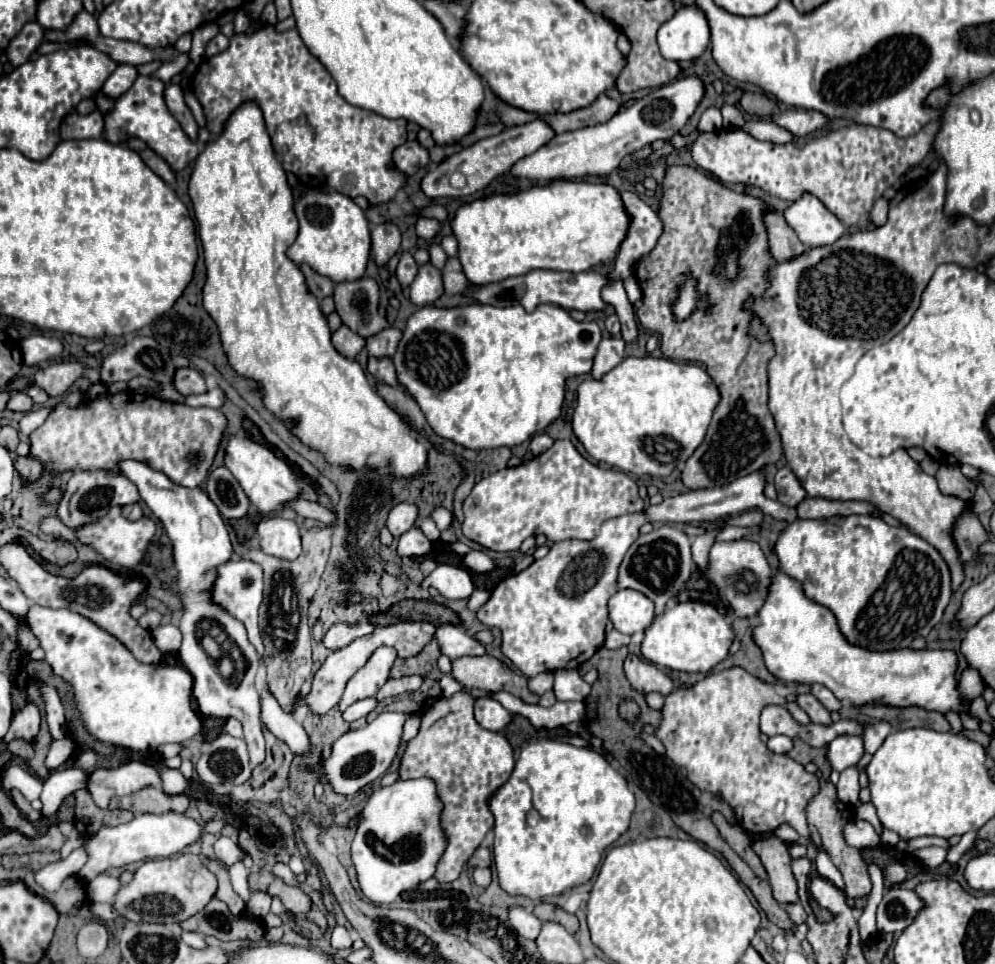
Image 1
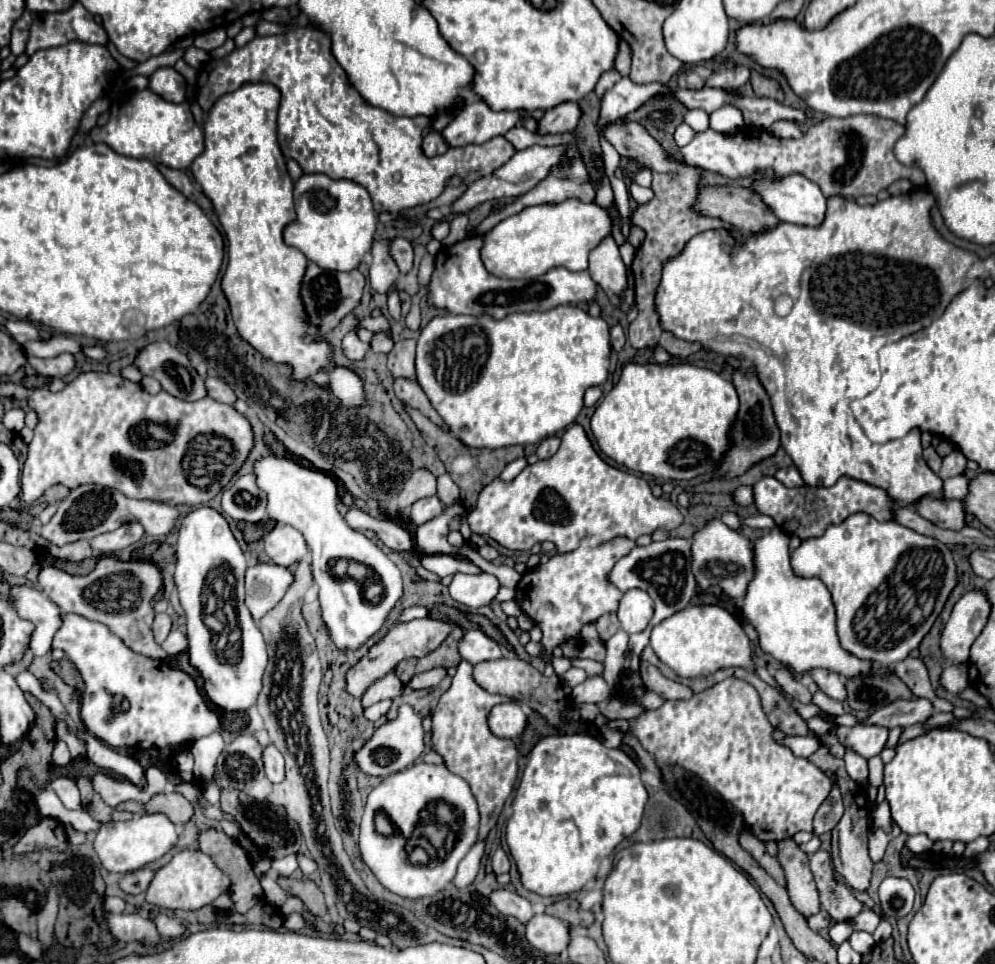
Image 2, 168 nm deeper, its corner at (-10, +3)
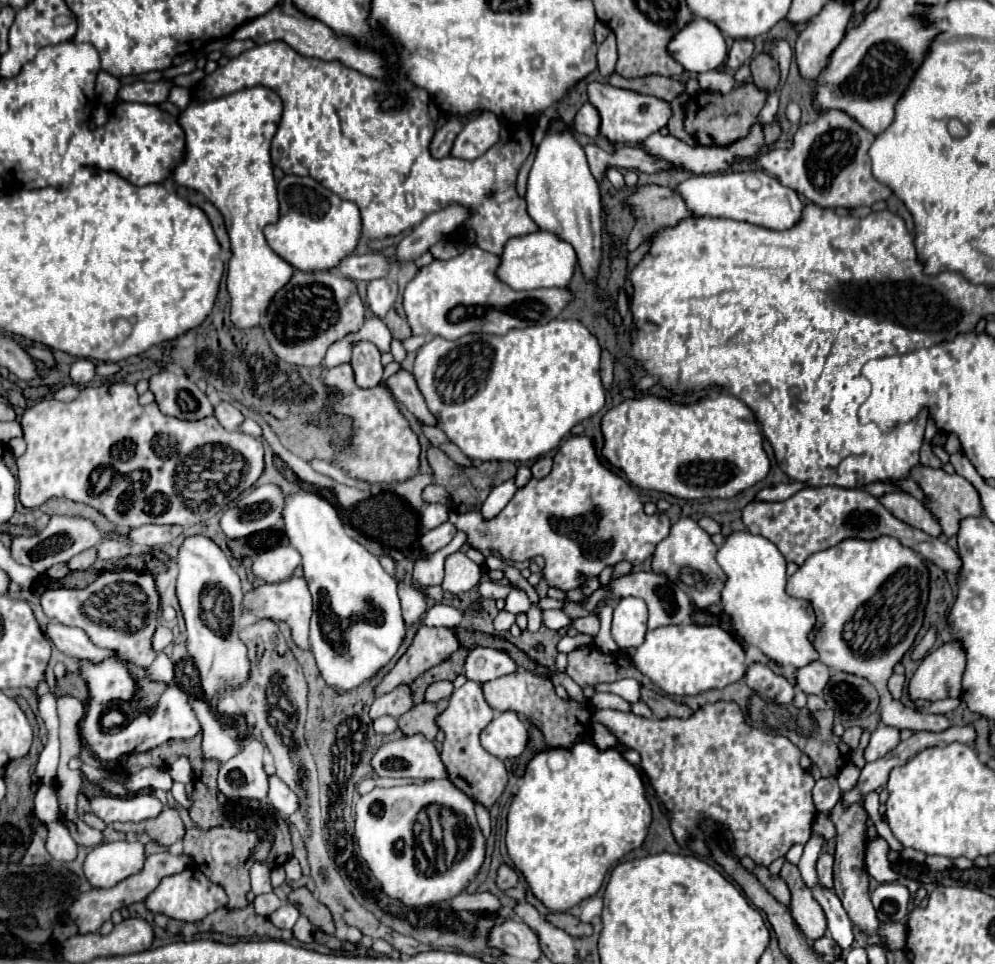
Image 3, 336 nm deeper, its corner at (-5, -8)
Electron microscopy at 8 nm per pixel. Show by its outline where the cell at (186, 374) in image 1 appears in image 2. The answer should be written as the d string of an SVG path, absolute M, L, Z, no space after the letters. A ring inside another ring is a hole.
M207 378L205 384L207 384L211 398L215 398L217 402L223 402L223 404L235 404L235 400L237 400L235 392L221 378Z

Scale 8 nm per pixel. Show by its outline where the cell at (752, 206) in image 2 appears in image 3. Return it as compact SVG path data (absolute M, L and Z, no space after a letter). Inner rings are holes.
M646 185L638 189L626 203L634 207L636 225L626 241L626 249L634 251L648 235L658 229L674 227L684 219L696 217L682 195L670 187L660 185Z

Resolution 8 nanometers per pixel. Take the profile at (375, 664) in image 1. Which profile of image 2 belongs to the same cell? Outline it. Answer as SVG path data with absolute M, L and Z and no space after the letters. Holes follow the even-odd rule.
M391 672L391 674L387 674L385 678L381 678L379 682L375 682L375 684L365 692L365 696L363 696L361 702L363 702L363 706L367 708L367 706L373 706L375 702L381 702L381 700L393 700L393 698L401 696L403 690L405 690L403 682Z

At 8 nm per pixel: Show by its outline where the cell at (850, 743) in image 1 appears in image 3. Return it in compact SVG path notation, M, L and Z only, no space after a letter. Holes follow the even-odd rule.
M878 725L876 731L872 731L868 747L864 749L864 759L866 761L876 761L880 757L884 757L890 749L894 749L894 745L898 745L900 741L900 731L894 727L886 727L886 725Z

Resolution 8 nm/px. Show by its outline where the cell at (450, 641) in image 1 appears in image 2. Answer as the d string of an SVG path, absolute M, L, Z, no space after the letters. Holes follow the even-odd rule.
M467 630L461 640L459 652L461 652L461 658L471 664L503 658L501 646L481 630Z

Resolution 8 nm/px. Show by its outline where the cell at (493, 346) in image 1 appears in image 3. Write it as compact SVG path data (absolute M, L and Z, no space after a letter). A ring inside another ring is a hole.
M554 319L546 325L534 325L534 327L526 327L526 329L512 329L506 335L464 335L456 341L448 341L444 337L434 337L432 341L424 343L418 353L416 353L416 361L414 361L414 379L418 383L420 393L426 399L426 405L430 409L430 413L438 419L442 431L446 433L446 437L456 443L462 453L470 459L478 459L478 461L532 461L538 459L542 455L546 455L548 451L556 449L560 445L560 441L564 439L564 435L570 433L570 429L588 419L590 415L598 413L604 407L604 385L600 379L600 345L598 339L580 323L574 319Z

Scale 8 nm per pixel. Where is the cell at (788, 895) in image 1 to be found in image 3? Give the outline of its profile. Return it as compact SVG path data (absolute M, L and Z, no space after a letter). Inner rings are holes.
M784 861L784 867L780 871L780 877L786 881L792 901L790 901L790 911L796 921L796 925L802 929L802 933L814 941L826 933L826 917L822 907L812 895L812 889L804 883L800 871L796 865Z

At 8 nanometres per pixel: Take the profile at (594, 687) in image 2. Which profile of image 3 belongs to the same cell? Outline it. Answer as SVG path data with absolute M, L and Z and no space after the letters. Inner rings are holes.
M594 693L590 697L590 707L592 709L618 709L618 711L630 711L630 703L624 701L618 695L612 693Z

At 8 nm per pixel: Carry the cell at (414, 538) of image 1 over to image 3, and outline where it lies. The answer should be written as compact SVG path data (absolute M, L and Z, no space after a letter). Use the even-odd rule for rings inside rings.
M446 521L446 523L438 525L436 529L426 531L426 533L420 537L420 547L422 547L426 553L436 553L438 549L446 547L446 545L452 541L454 535L456 535L456 527L454 527L450 521Z

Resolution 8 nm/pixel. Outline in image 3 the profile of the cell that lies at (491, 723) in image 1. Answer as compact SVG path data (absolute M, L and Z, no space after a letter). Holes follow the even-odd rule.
M512 711L496 713L490 725L482 731L480 741L490 755L498 759L510 759L510 757L518 757L526 747L528 729L518 719L516 713Z

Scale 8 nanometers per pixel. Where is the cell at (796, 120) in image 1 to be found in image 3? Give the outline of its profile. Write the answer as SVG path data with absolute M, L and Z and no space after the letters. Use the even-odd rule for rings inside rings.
M590 83L588 97L600 113L600 137L618 145L644 141L648 135L664 129L672 117L672 107L668 101L628 89L616 89L608 83Z

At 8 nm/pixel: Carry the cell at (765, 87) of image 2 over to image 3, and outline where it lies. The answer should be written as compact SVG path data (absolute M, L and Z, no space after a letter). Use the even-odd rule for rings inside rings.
M760 53L758 57L752 59L750 63L750 71L752 71L752 81L760 91L766 93L774 93L778 83L780 83L780 69L774 57L770 57L768 53Z

